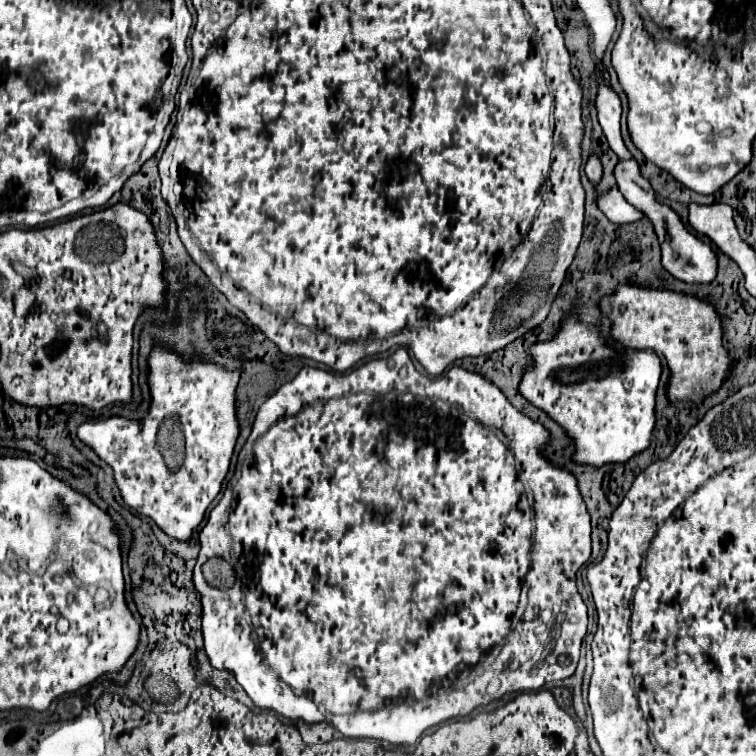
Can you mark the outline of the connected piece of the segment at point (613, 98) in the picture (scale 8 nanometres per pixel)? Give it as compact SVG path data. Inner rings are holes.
M598 74L598 98L596 98L596 108L598 108L598 120L600 126L604 130L604 136L608 138L610 148L616 152L616 156L620 160L630 160L632 154L628 152L628 148L624 146L622 134L620 134L620 116L622 116L622 108L620 108L620 98L618 94L608 88L600 74Z

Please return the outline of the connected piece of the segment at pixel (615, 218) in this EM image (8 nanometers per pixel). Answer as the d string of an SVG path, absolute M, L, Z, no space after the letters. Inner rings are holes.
M612 188L608 194L598 196L598 208L606 214L606 218L614 224L634 224L644 218L644 214L632 208L618 188Z

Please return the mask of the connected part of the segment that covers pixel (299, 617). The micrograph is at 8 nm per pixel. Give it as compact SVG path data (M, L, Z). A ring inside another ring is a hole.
M398 348L388 358L372 360L344 374L302 368L292 382L284 384L260 406L248 446L240 454L240 477L230 482L230 490L226 490L218 506L210 512L210 520L200 532L202 552L194 568L194 582L202 594L202 634L212 666L232 672L258 708L304 722L324 722L326 718L346 738L374 738L390 744L414 744L428 728L450 718L466 716L474 708L498 700L508 692L538 690L548 682L570 678L576 670L588 624L588 608L576 590L576 570L591 557L591 518L578 494L576 478L540 456L542 442L548 442L546 428L512 408L506 396L484 376L458 366L448 368L436 378L424 376L414 368L406 348ZM524 482L532 490L534 510L520 508L526 494ZM214 556L228 560L236 570L238 582L234 584L234 592L210 588L204 580L202 564ZM525 576L530 583L529 602L514 628L512 624L516 623L512 621ZM236 588L242 590L242 596L236 596ZM506 638L510 640L503 644ZM490 653L498 658L496 664L485 670L486 656ZM474 666L484 670L484 674L468 682L468 672Z

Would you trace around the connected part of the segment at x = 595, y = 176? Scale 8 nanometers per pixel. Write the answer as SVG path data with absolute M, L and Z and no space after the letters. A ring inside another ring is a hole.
M592 154L592 156L588 158L586 176L588 176L588 180L590 180L594 186L596 186L596 184L600 182L600 178L602 178L602 164L600 164L600 160L598 160L596 154Z

